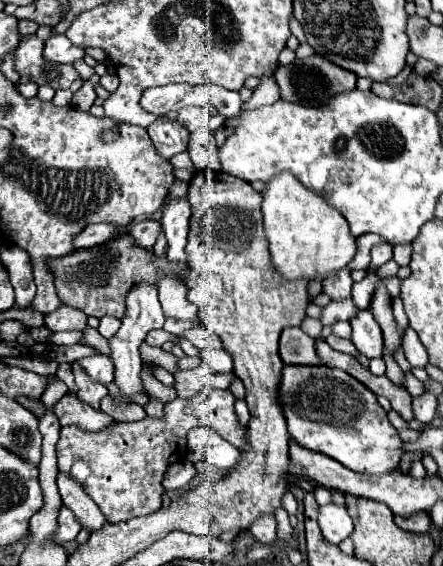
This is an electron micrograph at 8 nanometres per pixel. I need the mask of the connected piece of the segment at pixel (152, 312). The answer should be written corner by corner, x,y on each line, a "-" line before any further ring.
138,284
130,290
130,296
126,296
126,314
121,319
122,325
114,338
108,340
110,344
110,360
114,364
114,384
120,388
120,396
112,396
112,404
114,406
130,406
134,404
132,396
144,394
144,386
140,380
140,370
142,370
142,358
140,358
140,344
144,342
144,336
154,330
154,328
162,328
164,324
164,312
162,306
158,302
158,292
154,286
146,286
146,284

